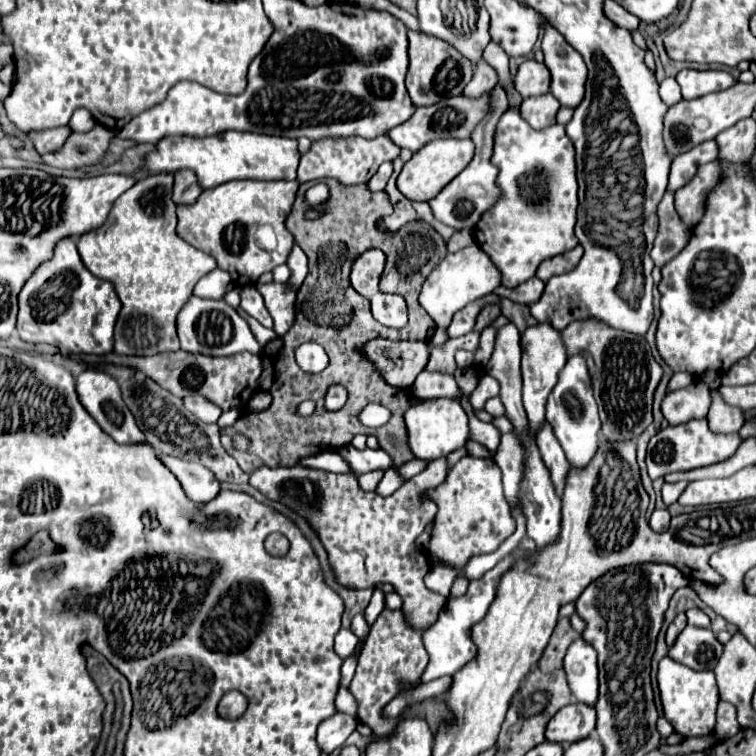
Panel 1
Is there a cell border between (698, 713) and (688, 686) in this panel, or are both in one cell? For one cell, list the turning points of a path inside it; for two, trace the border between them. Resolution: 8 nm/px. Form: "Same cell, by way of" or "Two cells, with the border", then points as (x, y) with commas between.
Same cell, by way of (686, 699)

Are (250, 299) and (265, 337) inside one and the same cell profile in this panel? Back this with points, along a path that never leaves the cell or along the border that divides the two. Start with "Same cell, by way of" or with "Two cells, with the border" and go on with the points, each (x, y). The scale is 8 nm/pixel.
Two cells, with the border (240, 306), (249, 315), (251, 315), (253, 319), (256, 319), (263, 327), (266, 327), (267, 329), (274, 328)

